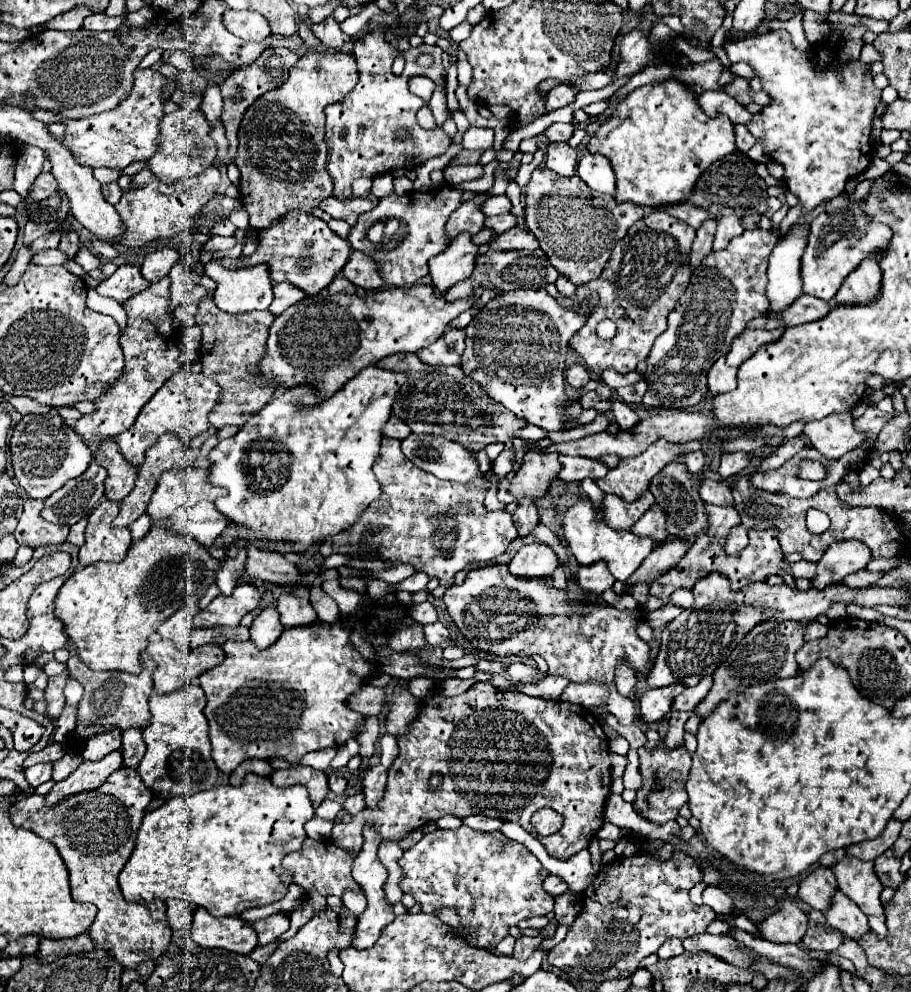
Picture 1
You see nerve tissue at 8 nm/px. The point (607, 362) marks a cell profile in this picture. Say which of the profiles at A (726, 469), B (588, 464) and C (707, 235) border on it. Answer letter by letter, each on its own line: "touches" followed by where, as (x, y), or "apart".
A: apart
B: apart
C: touches (690, 249)

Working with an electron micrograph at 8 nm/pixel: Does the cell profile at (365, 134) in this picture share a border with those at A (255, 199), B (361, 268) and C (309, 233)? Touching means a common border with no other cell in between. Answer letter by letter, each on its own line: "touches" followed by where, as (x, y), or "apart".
A: touches (325, 123)
B: apart
C: apart

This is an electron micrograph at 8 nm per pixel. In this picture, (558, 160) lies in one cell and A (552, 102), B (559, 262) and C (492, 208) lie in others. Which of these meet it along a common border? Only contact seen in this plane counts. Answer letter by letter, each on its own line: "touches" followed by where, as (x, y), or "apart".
A: apart
B: touches (559, 173)
C: apart

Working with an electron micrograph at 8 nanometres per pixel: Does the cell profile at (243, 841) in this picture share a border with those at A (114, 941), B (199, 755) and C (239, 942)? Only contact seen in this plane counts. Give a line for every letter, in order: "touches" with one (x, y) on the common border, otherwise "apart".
A: touches (125, 864)
B: touches (190, 795)
C: touches (214, 915)

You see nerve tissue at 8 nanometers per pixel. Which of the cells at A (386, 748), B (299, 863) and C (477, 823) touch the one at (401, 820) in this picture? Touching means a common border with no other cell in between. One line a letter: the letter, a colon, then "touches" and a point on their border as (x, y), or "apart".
A: touches (397, 754)
B: touches (341, 847)
C: touches (485, 815)

